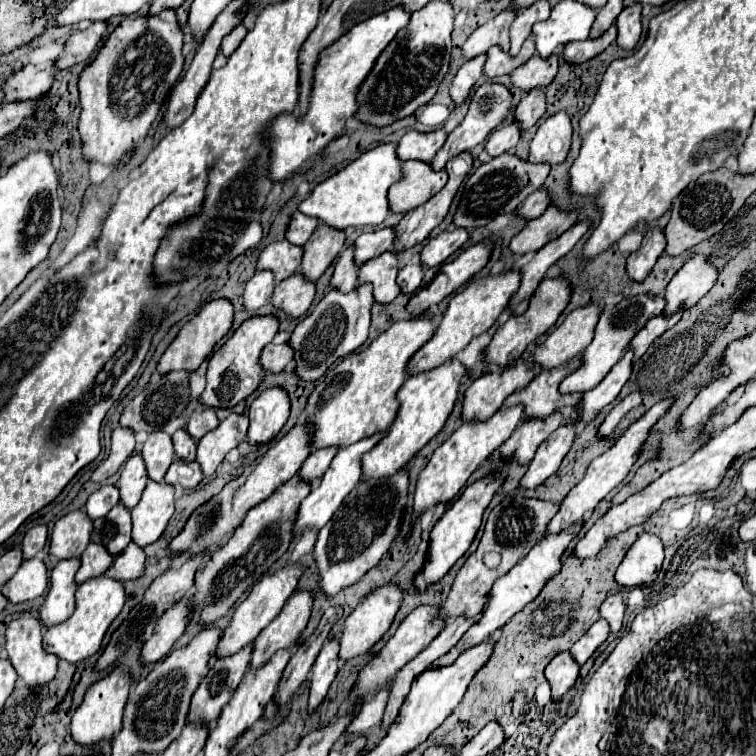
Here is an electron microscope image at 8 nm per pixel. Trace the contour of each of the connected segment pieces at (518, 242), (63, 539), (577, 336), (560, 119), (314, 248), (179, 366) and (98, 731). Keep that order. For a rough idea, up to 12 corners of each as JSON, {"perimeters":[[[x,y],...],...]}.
{"perimeters":[[[548,208],[510,242],[512,254],[536,252],[574,226],[576,212]],[[84,510],[56,520],[50,536],[54,560],[80,556],[94,522]],[[600,310],[570,312],[534,350],[532,364],[552,370],[582,354]],[[566,112],[544,120],[530,144],[532,162],[560,164],[570,150]],[[320,222],[300,266],[318,280],[344,248],[344,232]],[[226,298],[180,328],[156,370],[196,370],[232,326]],[[126,666],[94,682],[72,716],[72,740],[94,746],[122,730]]]}

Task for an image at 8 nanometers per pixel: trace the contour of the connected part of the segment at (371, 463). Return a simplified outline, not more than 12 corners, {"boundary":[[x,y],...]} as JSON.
{"boundary":[[458,358],[406,378],[386,436],[362,456],[364,482],[400,472],[442,430]]}

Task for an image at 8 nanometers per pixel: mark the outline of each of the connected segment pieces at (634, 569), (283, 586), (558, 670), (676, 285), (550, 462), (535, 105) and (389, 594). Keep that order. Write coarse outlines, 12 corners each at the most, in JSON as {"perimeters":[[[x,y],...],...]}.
{"perimeters":[[[642,534],[616,570],[618,584],[650,584],[662,540]],[[302,564],[254,584],[224,630],[216,656],[250,644],[294,592]],[[560,652],[546,666],[552,698],[560,700],[578,678],[570,652]],[[690,258],[668,282],[664,316],[692,308],[718,272]],[[562,424],[528,464],[520,488],[550,478],[570,450],[576,432]],[[534,88],[516,106],[516,120],[528,130],[546,112],[544,88]],[[376,588],[344,622],[340,662],[386,634],[402,592]]]}

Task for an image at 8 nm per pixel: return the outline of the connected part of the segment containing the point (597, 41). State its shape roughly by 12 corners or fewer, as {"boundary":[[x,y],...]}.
{"boundary":[[616,26],[594,40],[568,42],[564,58],[582,64],[616,40]]}

